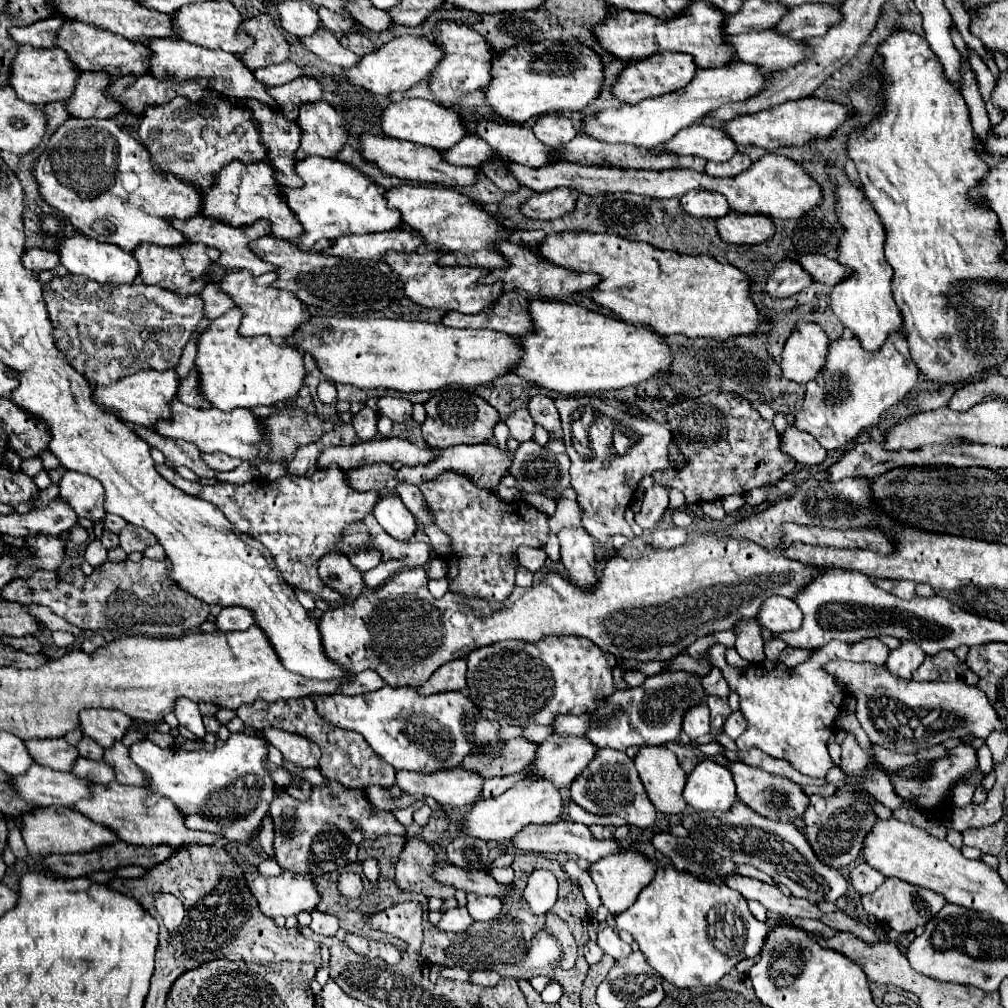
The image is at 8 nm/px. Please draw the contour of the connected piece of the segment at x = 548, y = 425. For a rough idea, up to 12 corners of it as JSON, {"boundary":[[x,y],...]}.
{"boundary":[[533,396],[529,412],[547,432],[561,428],[551,398]]}

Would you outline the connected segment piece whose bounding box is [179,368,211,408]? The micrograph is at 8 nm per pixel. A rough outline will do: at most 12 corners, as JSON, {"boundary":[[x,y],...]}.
{"boundary":[[197,368],[181,380],[179,400],[209,408],[211,402],[201,394]]}

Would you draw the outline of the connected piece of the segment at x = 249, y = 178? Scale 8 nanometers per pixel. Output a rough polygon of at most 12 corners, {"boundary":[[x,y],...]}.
{"boundary":[[235,162],[203,192],[203,216],[231,226],[269,220],[305,234],[275,168]]}

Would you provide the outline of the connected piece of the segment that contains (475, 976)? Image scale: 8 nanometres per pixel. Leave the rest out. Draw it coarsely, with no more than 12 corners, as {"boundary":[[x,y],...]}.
{"boundary":[[493,970],[471,972],[473,984],[497,986],[501,976]]}

